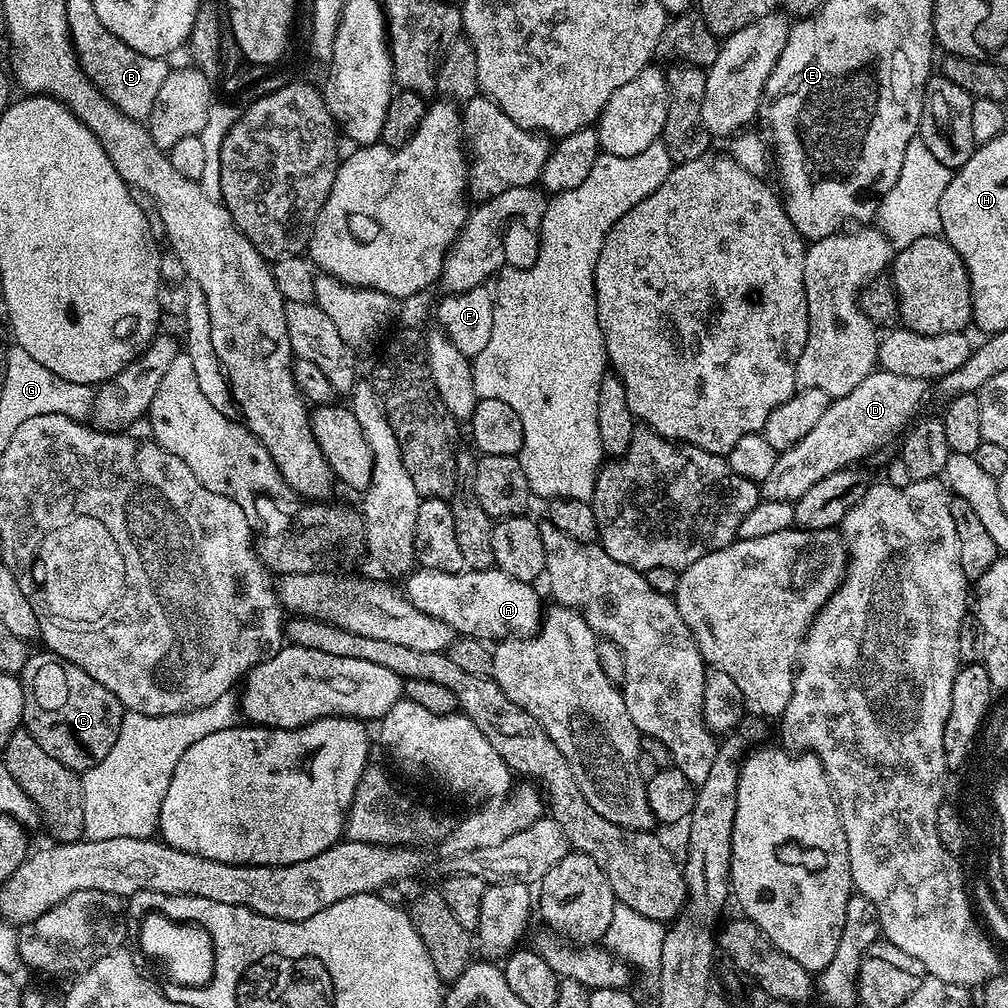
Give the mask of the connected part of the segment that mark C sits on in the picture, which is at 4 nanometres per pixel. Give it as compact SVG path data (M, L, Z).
M47 650L33 651L28 661L24 663L24 669L18 674L22 694L24 695L24 719L23 727L50 754L50 758L58 758L62 766L72 768L77 774L82 774L87 768L93 768L106 754L110 754L110 746L114 746L114 738L118 738L118 730L122 726L122 718L125 709L120 705L120 700L102 682L94 682L86 670L74 666L66 658Z

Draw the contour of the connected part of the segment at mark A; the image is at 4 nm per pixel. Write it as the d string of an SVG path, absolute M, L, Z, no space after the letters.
M495 566L481 572L465 570L454 574L417 567L402 584L404 595L418 610L446 622L461 637L483 642L535 636L539 632L542 607L534 589L532 584L510 578Z

